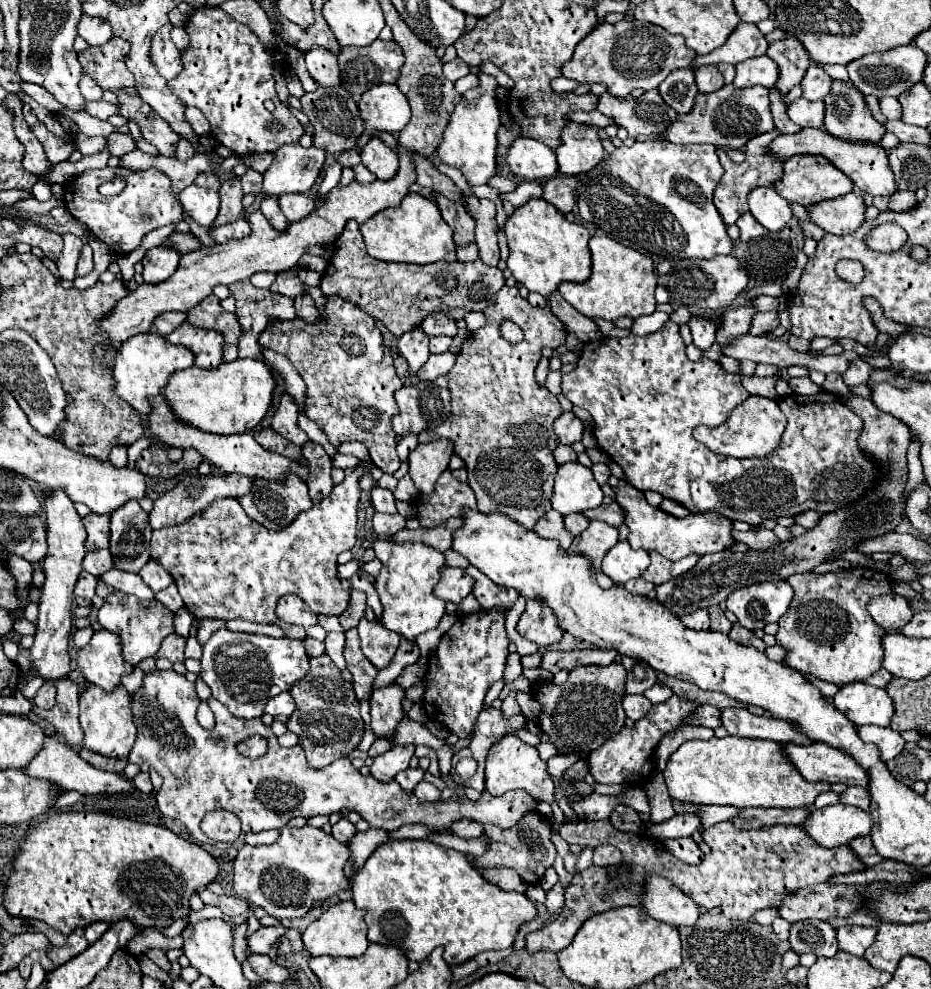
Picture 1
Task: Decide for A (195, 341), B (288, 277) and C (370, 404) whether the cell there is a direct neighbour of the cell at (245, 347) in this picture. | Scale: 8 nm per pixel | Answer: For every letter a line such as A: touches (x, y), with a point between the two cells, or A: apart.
A: apart
B: touches (281, 293)
C: touches (267, 324)

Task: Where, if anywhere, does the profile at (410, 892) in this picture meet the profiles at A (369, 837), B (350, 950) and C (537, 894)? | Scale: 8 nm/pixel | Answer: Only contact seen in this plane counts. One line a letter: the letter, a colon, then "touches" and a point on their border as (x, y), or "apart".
A: touches (369, 856)
B: touches (364, 918)
C: touches (529, 899)

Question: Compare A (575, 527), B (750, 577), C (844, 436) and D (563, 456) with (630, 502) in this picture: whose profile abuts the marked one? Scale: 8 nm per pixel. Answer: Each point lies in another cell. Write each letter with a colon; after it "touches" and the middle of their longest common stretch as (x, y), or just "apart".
A: apart
B: touches (714, 552)
C: touches (714, 512)
D: apart

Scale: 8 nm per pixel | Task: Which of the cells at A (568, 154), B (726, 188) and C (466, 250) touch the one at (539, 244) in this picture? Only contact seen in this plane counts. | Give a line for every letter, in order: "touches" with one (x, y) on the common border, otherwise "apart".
A: apart
B: apart
C: apart

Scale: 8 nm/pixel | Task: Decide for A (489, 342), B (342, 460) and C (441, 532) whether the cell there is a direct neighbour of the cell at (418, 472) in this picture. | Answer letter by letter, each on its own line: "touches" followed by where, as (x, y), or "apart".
A: touches (450, 440)
B: apart
C: apart

